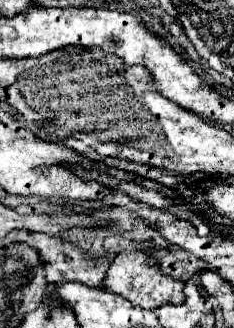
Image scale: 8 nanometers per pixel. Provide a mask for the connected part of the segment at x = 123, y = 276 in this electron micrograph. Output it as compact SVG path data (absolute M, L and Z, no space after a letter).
M143 245L139 249L127 249L127 251L121 251L115 261L111 263L109 267L109 273L105 277L105 289L117 293L117 295L123 295L125 299L129 299L133 305L137 307L143 307L143 309L155 309L163 303L173 303L180 305L185 301L185 293L183 293L183 287L185 283L183 281L177 281L173 279L171 275L163 273L161 271L161 265L157 261L149 261L149 253L153 251L155 247L153 245Z

